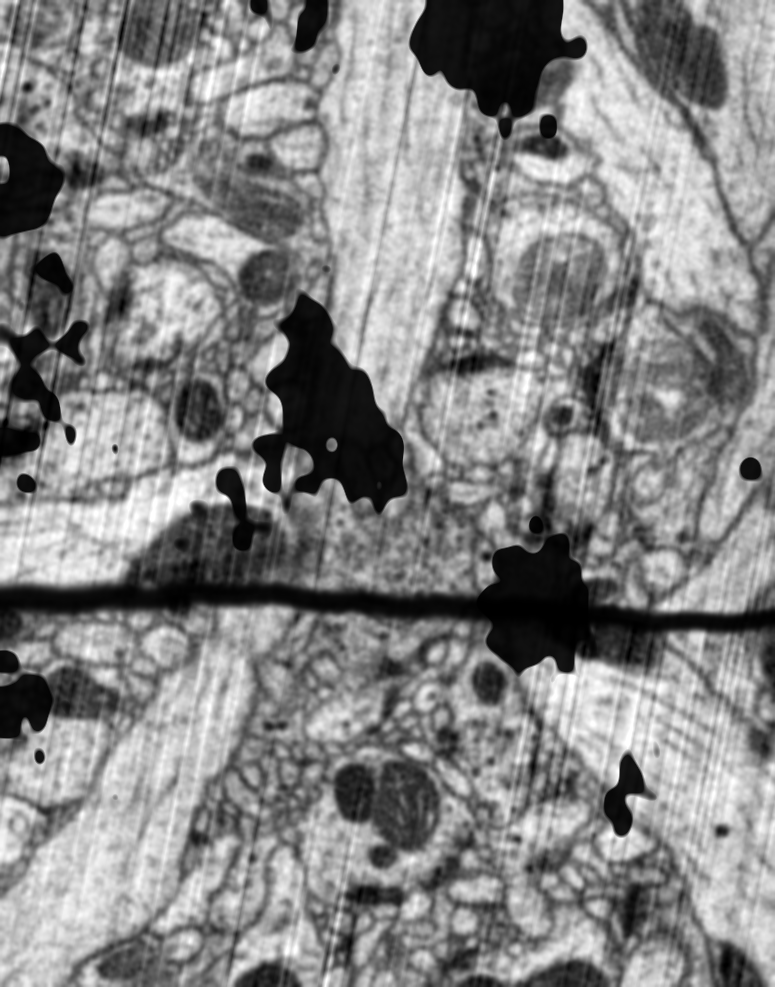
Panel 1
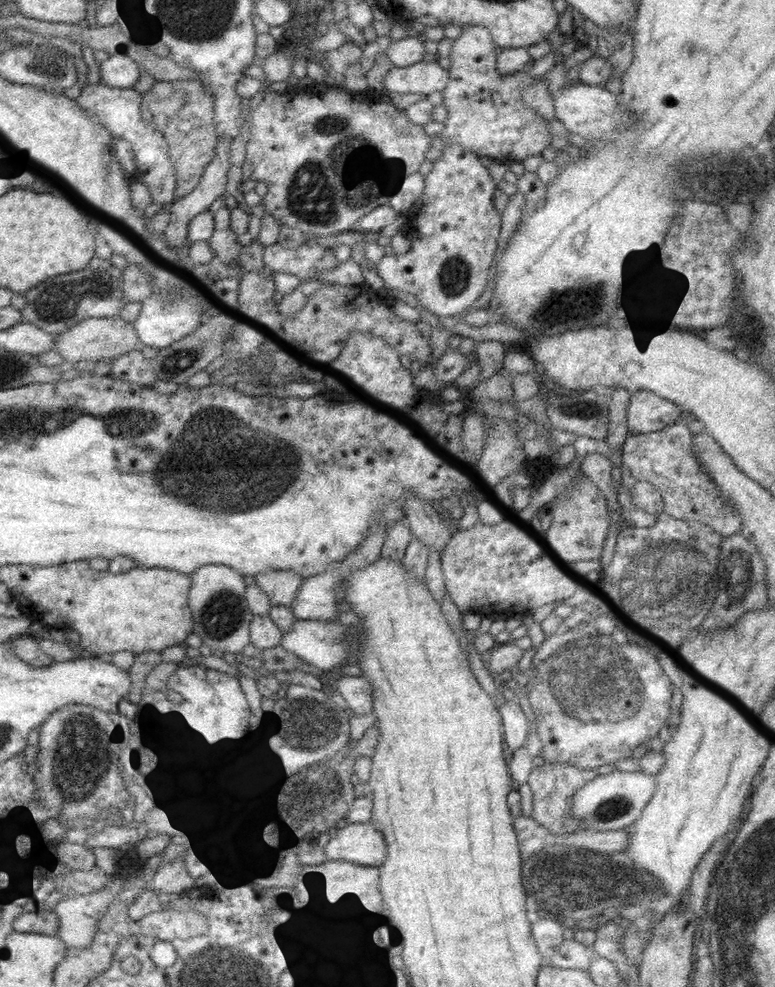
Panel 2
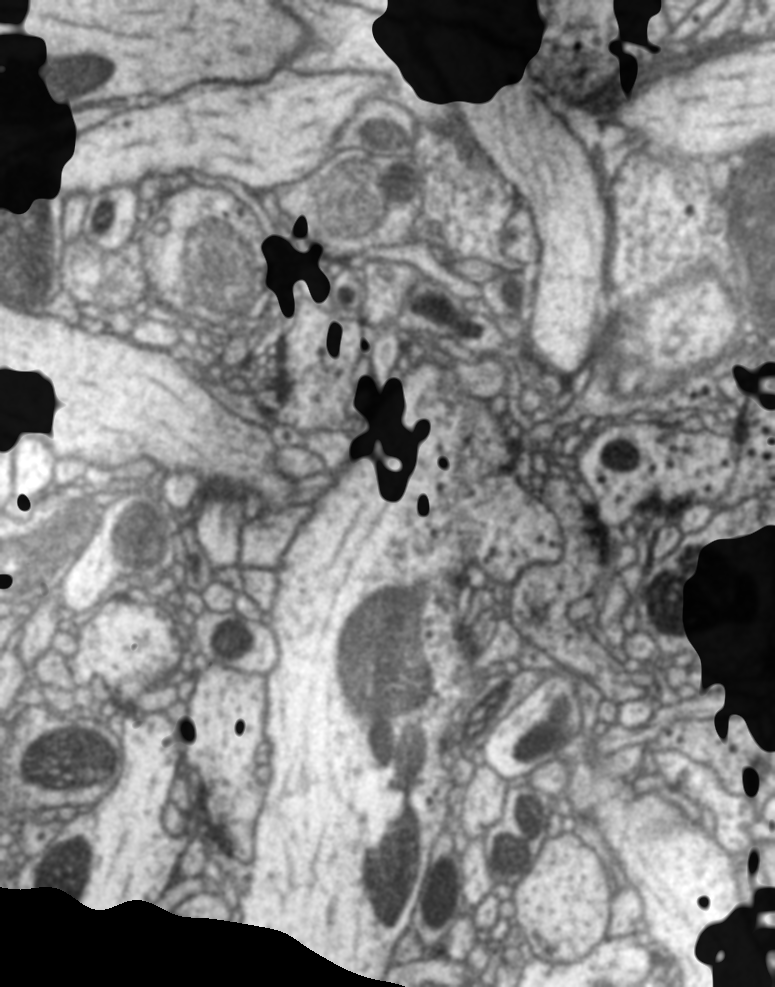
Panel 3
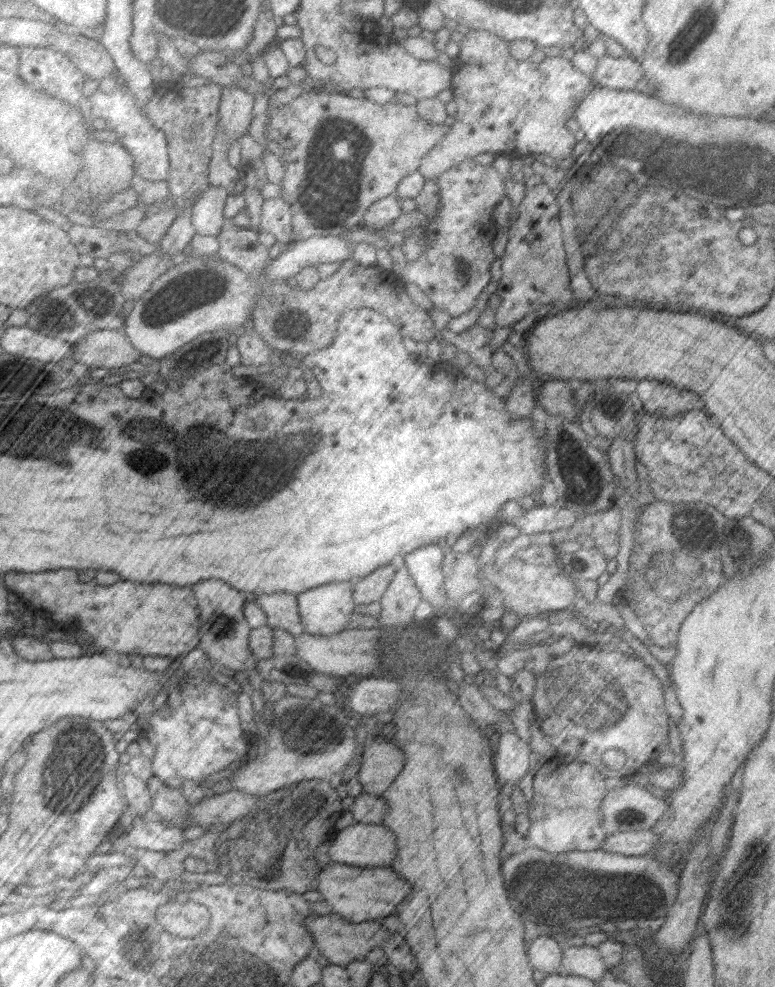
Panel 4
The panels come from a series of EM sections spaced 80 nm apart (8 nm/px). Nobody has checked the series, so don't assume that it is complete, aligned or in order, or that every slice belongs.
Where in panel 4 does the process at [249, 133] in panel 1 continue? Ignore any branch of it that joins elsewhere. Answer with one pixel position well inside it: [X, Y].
[358, 894]

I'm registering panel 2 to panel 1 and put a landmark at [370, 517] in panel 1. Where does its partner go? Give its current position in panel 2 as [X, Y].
[382, 481]

